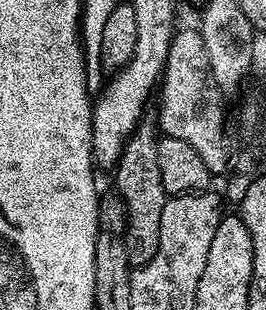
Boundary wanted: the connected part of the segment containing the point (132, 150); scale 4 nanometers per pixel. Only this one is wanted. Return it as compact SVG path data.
M149 118L142 119L131 138L123 146L123 154L117 160L116 195L121 197L127 210L125 245L130 265L152 264L163 248L163 221L167 216L167 194L163 190L163 177L159 174L159 128Z

